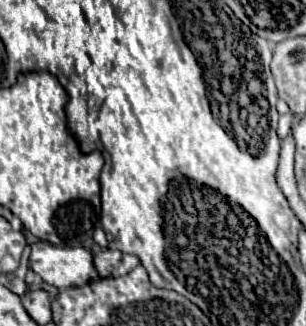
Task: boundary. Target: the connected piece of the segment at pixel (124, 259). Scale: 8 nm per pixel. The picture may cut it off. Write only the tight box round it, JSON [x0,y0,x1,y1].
[94,249,140,277]

